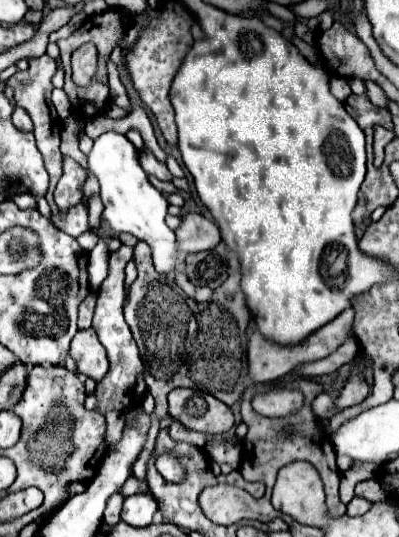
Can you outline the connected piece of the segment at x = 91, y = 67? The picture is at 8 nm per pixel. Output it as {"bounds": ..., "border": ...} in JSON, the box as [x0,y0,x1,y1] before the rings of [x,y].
{"bounds":[71,44,97,86],"border":[[[93,44],[79,46],[71,56],[71,68],[73,68],[73,82],[77,86],[89,86],[97,72],[97,48]]]}

